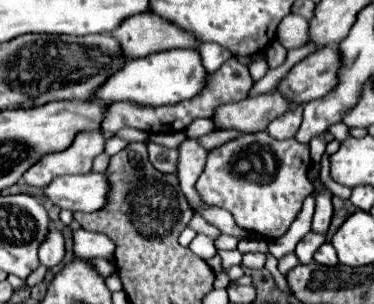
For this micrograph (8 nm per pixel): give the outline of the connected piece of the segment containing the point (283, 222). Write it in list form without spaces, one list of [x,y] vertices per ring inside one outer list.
[[[267,132],[241,134],[237,140],[231,140],[209,152],[205,170],[201,172],[195,188],[205,204],[213,204],[217,208],[229,210],[239,228],[245,228],[259,236],[281,238],[289,230],[289,226],[297,218],[297,214],[301,212],[303,200],[313,192],[313,184],[307,180],[309,166],[311,166],[309,146],[299,144],[295,138],[273,140]]]

